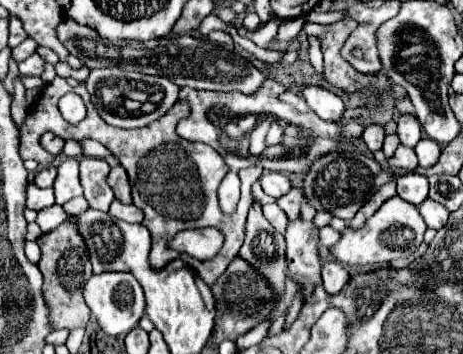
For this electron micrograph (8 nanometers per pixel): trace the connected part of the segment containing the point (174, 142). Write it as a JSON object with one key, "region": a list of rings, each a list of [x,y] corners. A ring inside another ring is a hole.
{"region":[[[60,76],[54,78],[52,84],[48,84],[40,96],[40,100],[36,102],[36,110],[28,114],[24,126],[22,126],[22,136],[20,136],[20,156],[22,160],[35,160],[41,166],[49,166],[53,163],[56,156],[50,154],[40,144],[40,136],[44,132],[52,132],[58,134],[62,140],[82,140],[82,138],[94,138],[100,140],[124,166],[124,170],[128,172],[130,178],[130,186],[132,186],[132,202],[142,208],[144,212],[144,226],[150,230],[152,234],[152,252],[150,252],[150,264],[160,270],[162,266],[166,266],[170,260],[182,258],[188,266],[194,266],[194,270],[198,272],[198,276],[212,286],[216,282],[216,278],[228,268],[230,260],[238,254],[242,240],[244,240],[244,222],[246,222],[246,214],[248,208],[252,204],[252,194],[250,194],[250,186],[262,176],[262,168],[260,166],[252,166],[252,168],[244,168],[240,170],[240,180],[242,180],[242,196],[240,196],[240,208],[230,214],[224,216],[220,212],[218,206],[218,198],[216,198],[216,190],[220,180],[226,176],[228,166],[224,164],[224,158],[210,146],[200,144],[200,142],[186,142],[176,134],[176,124],[186,118],[190,114],[190,106],[184,100],[178,100],[178,104],[174,104],[174,108],[170,108],[170,112],[166,112],[166,116],[162,116],[160,120],[144,126],[144,128],[136,128],[136,130],[122,130],[122,128],[114,128],[108,126],[96,112],[96,108],[90,104],[90,94],[86,92],[84,84],[78,86],[68,86],[68,82]],[[68,92],[76,92],[82,96],[86,108],[88,108],[88,116],[86,120],[82,120],[80,124],[68,124],[58,110],[58,100],[68,94]],[[170,216],[198,216],[192,220],[180,220],[180,218],[170,218]],[[202,226],[216,226],[224,232],[224,246],[220,250],[220,254],[212,260],[196,260],[188,254],[180,254],[176,250],[168,248],[168,242],[186,228],[202,228]]]}

